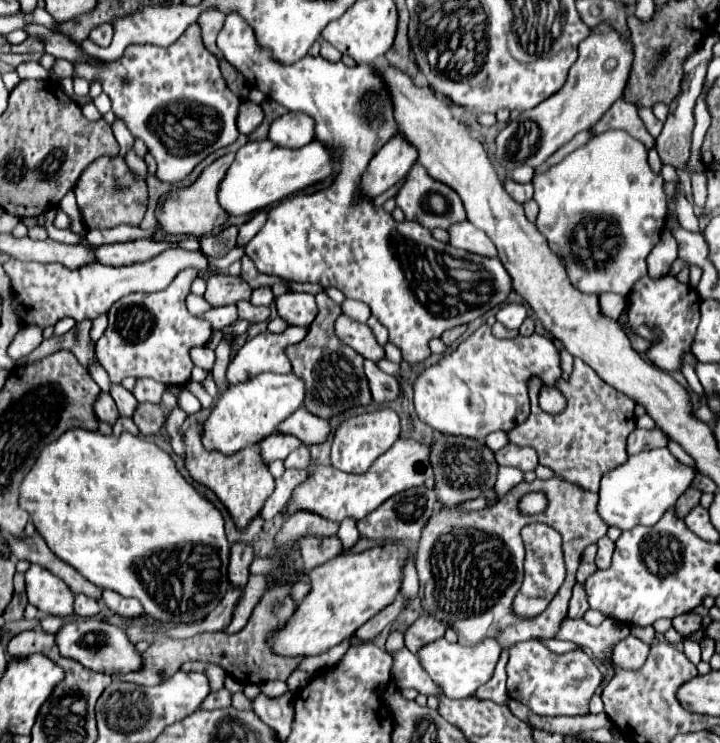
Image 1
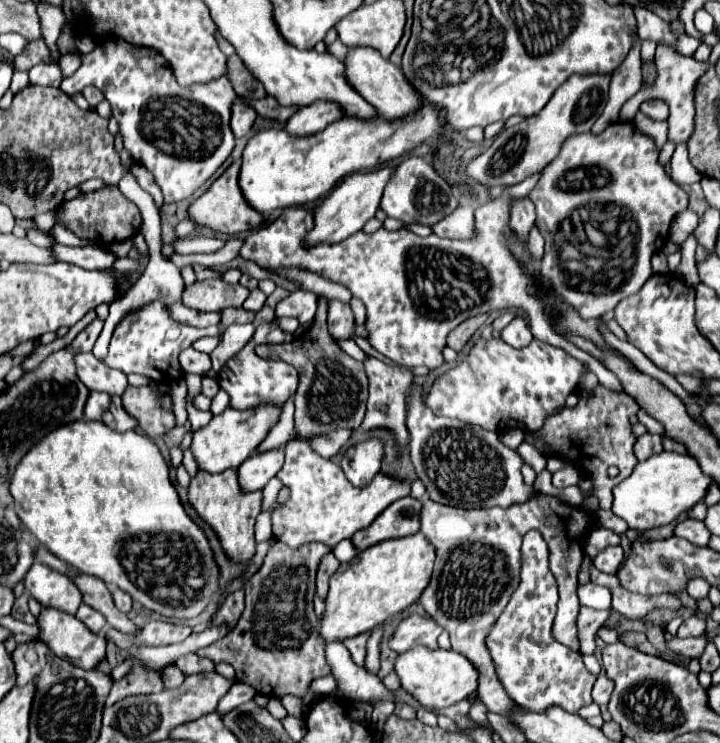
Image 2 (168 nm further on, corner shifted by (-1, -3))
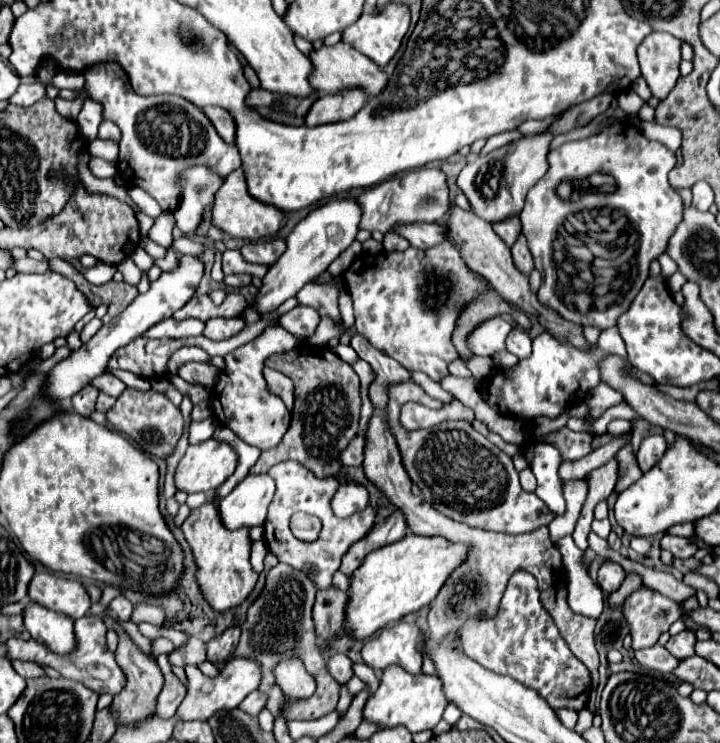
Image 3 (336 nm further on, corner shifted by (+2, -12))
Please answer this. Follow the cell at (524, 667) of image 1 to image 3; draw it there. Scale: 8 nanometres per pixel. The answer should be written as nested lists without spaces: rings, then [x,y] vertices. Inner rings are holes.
[[[515,572],[493,618],[467,620],[461,628],[461,644],[467,656],[493,672],[513,676],[517,682],[539,692],[551,708],[581,710],[587,706],[591,678],[585,664],[569,650],[553,618],[541,608],[537,580],[527,572]]]

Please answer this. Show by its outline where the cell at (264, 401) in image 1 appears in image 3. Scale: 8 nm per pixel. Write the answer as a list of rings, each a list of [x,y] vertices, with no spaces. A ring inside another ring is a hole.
[[[211,438],[203,444],[189,446],[175,468],[175,488],[185,494],[211,494],[233,474],[235,466],[237,454],[233,454],[229,444],[221,444]]]

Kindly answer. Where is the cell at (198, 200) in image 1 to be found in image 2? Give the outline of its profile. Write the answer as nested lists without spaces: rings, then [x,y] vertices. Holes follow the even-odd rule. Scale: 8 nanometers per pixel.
[[[234,161],[210,185],[210,189],[188,207],[188,215],[198,227],[208,227],[208,229],[212,229],[216,233],[224,233],[224,235],[236,235],[242,231],[250,231],[264,221],[264,217],[258,211],[252,211],[252,207],[248,207],[248,203],[244,203],[242,191],[238,187],[238,171],[240,171],[240,161]]]

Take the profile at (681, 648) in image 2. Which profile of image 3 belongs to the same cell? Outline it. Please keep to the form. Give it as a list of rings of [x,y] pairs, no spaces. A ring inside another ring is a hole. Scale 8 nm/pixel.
[[[655,644],[651,648],[643,648],[643,650],[637,650],[633,654],[633,658],[645,666],[645,668],[651,668],[651,670],[657,670],[657,672],[673,672],[673,668],[679,664],[679,660],[673,660],[673,656],[669,656],[669,652]]]

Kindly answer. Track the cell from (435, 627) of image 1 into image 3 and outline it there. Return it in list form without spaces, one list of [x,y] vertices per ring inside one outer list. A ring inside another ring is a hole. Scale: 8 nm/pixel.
[[[389,624],[365,642],[361,658],[373,670],[385,670],[387,666],[395,664],[411,674],[419,674],[423,656],[417,652],[417,640],[421,640],[421,636],[423,632],[415,624]]]

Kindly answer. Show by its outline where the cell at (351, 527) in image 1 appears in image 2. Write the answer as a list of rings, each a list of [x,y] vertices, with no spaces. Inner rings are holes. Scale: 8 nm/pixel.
[[[344,539],[344,541],[340,541],[340,543],[332,549],[332,553],[336,555],[336,559],[338,559],[338,561],[346,563],[346,561],[354,559],[354,555],[356,555],[358,551],[356,551],[356,547],[352,545],[352,539]]]

